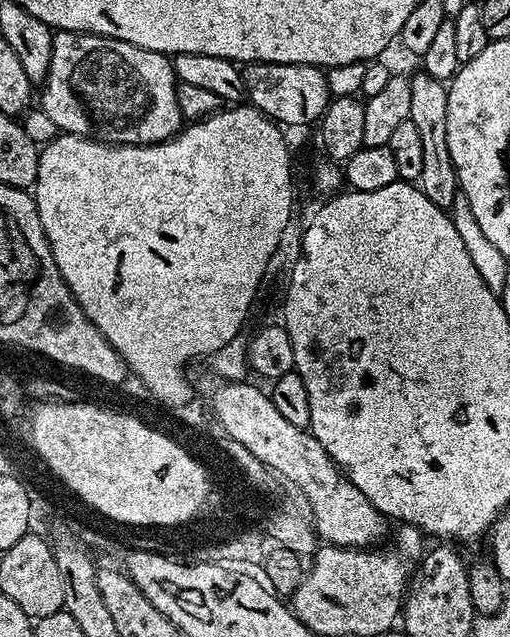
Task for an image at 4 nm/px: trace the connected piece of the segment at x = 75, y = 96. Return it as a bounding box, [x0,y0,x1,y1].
[39,30,183,146]

